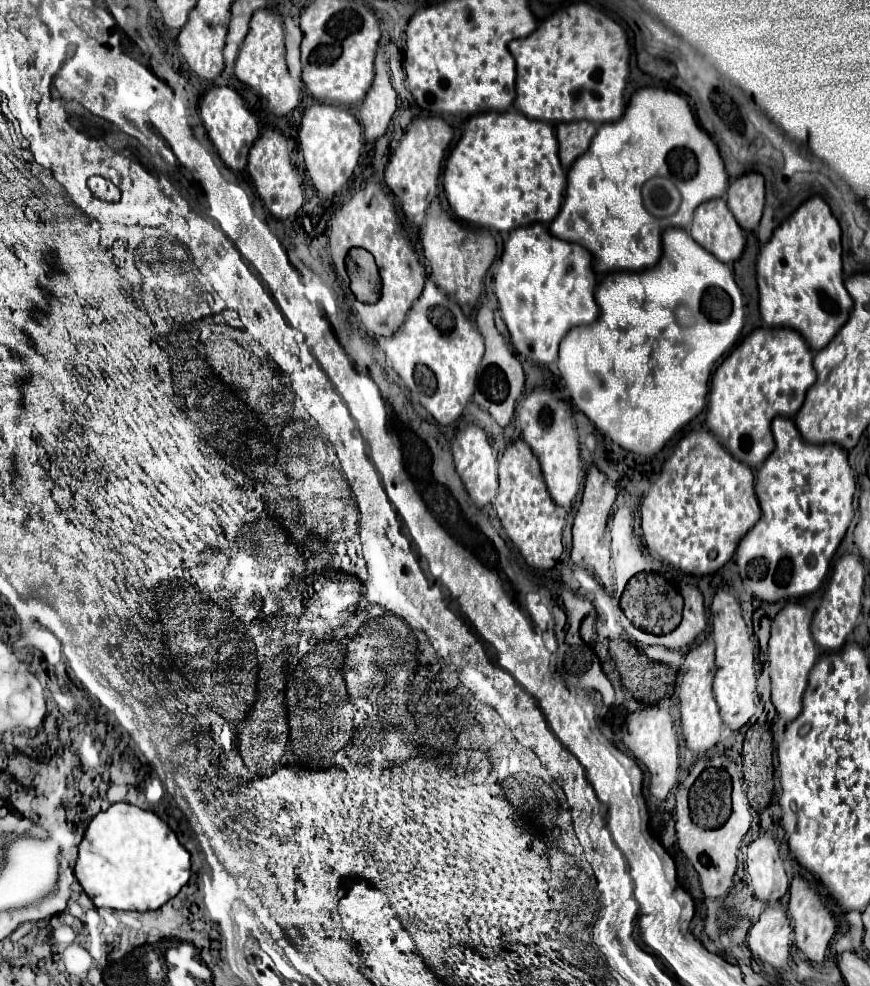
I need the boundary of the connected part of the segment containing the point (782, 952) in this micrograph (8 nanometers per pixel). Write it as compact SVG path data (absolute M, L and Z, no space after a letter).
M778 902L766 904L758 922L750 928L748 948L754 956L774 968L784 968L788 964L792 948L792 920Z

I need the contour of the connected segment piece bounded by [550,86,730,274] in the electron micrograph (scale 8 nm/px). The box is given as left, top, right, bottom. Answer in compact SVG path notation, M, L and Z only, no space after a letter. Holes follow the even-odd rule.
M648 86L630 98L620 120L598 126L590 148L570 166L564 204L550 230L588 248L600 274L646 270L660 260L662 232L670 226L686 230L694 210L702 202L724 196L728 184L730 176L718 146L698 126L688 102L678 92ZM656 176L672 180L682 196L676 214L666 218L656 218L642 206L642 186Z

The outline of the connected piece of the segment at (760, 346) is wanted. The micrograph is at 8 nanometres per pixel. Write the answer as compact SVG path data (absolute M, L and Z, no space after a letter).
M756 328L748 334L716 368L710 386L706 424L712 434L720 440L724 448L730 450L734 458L746 462L750 468L758 468L768 454L774 450L774 438L770 434L770 422L774 416L792 418L804 402L806 390L816 382L816 372L812 368L812 350L804 342L802 334L790 328Z

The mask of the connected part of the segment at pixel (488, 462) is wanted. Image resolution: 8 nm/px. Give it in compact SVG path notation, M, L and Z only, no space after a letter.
M474 424L460 430L452 440L452 456L454 456L456 472L462 478L466 492L470 494L474 504L480 508L490 504L498 492L498 456L494 454L494 448L490 446L486 432Z

